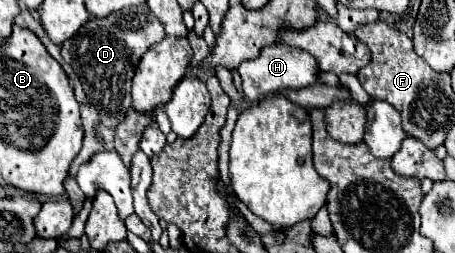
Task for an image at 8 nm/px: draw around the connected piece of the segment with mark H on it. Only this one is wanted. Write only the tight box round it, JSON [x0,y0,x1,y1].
[239,44,317,102]

